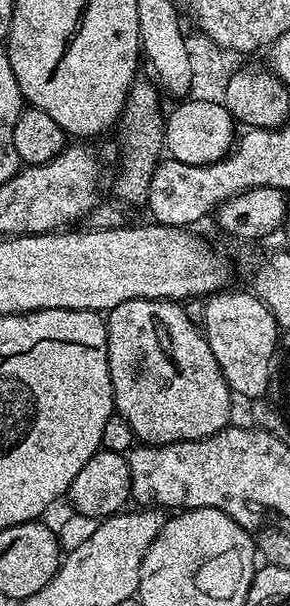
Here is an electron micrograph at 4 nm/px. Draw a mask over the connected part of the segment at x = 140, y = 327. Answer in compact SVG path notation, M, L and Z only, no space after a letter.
M131 299L107 312L106 322L108 324L108 368L110 369L114 407L118 414L132 427L133 436L141 444L159 445L161 443L181 443L195 439L208 439L229 426L231 419L228 418L232 415L232 402L234 402L233 393L220 371L218 361L214 361L214 353L210 353L210 345L208 340L204 338L203 330L194 321L190 321L190 317L179 302L166 299Z

